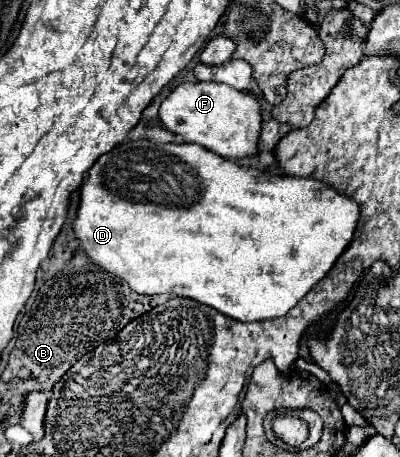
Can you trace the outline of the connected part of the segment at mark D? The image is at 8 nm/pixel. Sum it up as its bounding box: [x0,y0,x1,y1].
[73,142,359,320]

